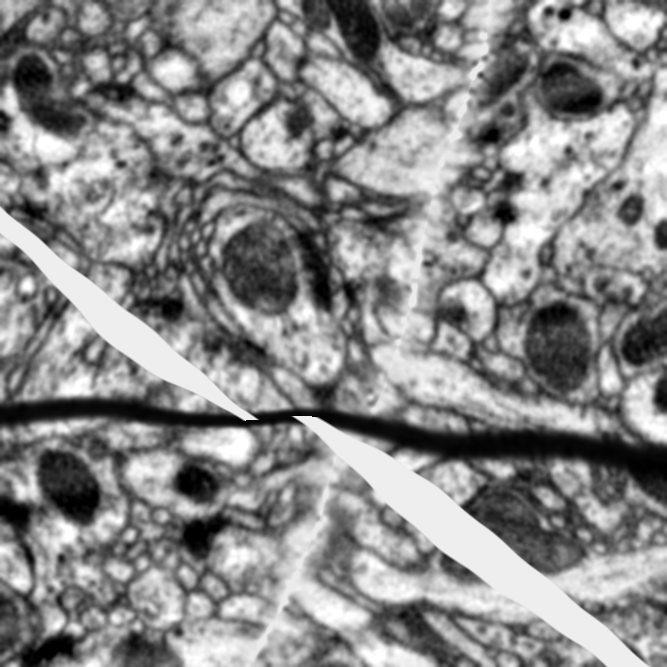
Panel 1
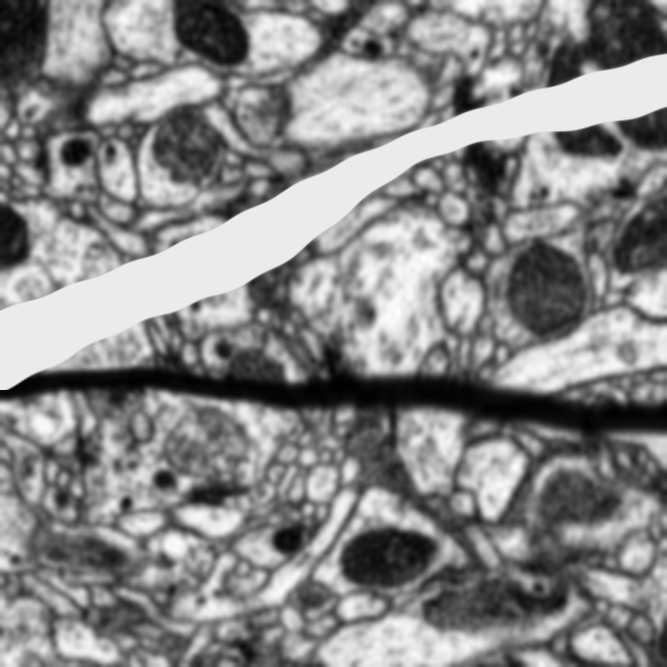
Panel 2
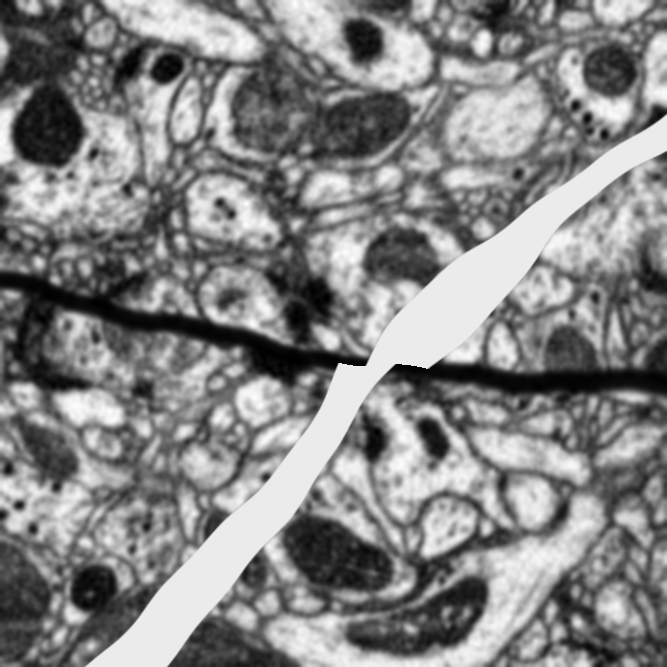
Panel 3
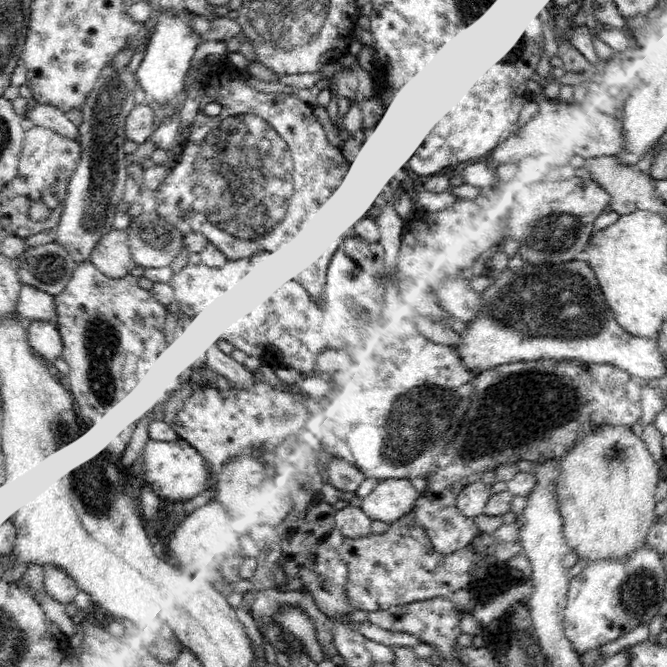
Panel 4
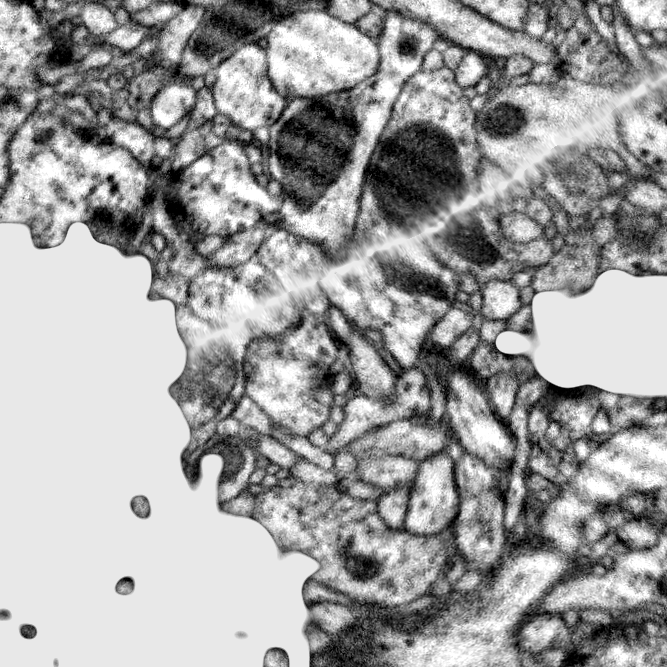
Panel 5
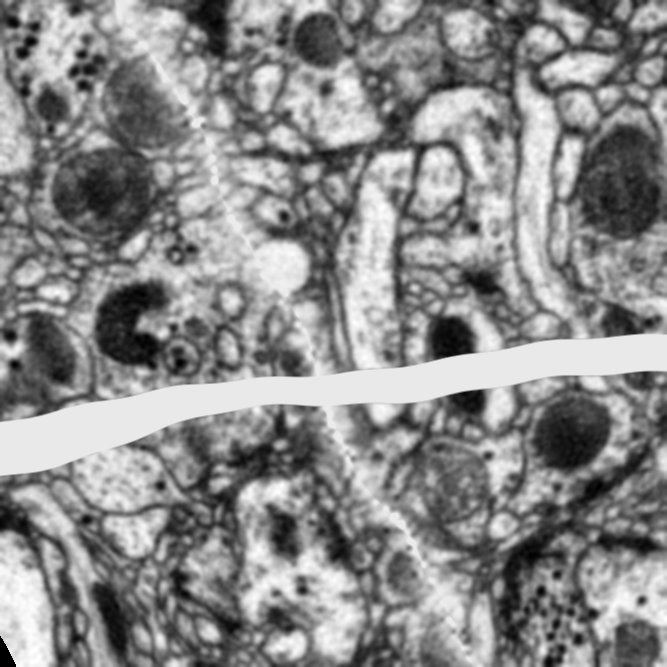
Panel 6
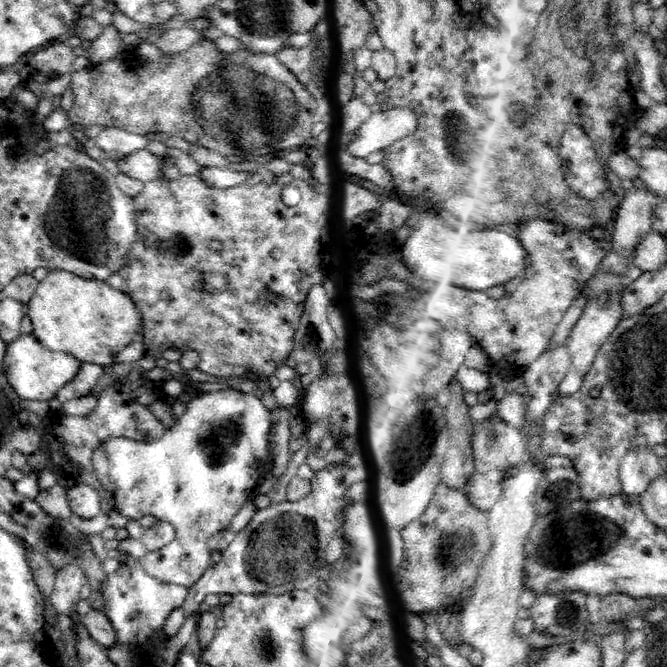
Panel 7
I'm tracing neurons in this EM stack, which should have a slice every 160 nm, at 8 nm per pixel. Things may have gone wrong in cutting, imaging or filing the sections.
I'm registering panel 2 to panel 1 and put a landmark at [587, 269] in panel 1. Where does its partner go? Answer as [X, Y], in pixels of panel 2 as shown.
[551, 215]

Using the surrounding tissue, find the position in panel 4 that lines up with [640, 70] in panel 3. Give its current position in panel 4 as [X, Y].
[644, 628]

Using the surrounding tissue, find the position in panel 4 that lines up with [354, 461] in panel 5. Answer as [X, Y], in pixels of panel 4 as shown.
[212, 384]

